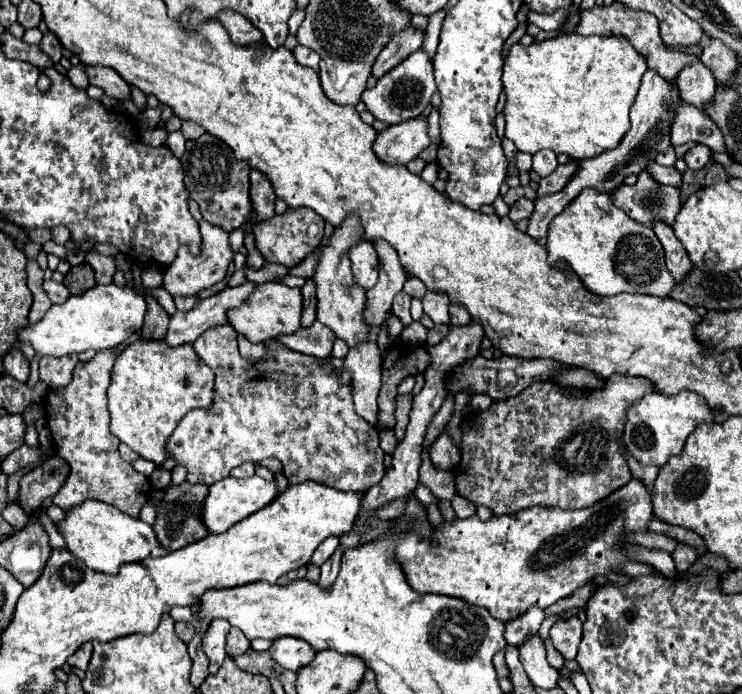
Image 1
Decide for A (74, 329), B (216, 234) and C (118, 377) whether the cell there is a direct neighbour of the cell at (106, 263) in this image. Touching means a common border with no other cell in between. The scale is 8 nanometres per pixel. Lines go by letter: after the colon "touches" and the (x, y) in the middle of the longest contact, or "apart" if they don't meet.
A: touches (104, 284)
B: apart
C: apart

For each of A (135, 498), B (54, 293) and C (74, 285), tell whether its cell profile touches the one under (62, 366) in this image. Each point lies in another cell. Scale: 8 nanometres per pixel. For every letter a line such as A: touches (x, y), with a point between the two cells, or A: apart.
A: touches (69, 381)
B: apart
C: apart

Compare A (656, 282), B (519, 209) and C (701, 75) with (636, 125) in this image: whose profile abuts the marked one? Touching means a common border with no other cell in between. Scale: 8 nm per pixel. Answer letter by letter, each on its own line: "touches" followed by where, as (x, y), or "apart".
A: touches (571, 202)
B: touches (533, 210)
C: touches (678, 92)

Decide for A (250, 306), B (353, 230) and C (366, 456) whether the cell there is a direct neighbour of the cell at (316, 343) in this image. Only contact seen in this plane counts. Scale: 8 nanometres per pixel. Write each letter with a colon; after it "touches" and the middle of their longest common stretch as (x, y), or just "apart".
A: touches (287, 334)
B: touches (328, 327)
C: touches (295, 351)

